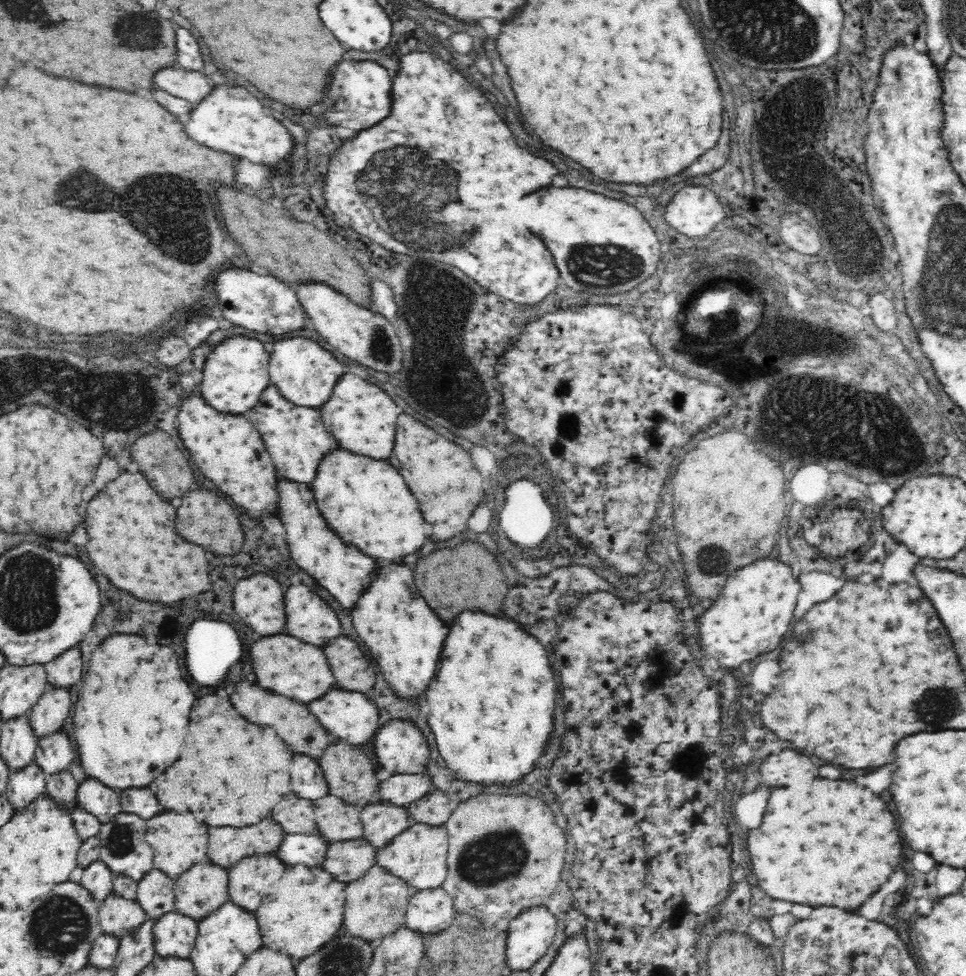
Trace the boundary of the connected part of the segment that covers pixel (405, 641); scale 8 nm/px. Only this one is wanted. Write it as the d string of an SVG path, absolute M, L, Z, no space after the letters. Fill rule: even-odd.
M406 566L392 568L394 570L380 570L378 582L372 584L366 596L362 596L358 608L352 614L352 622L390 690L400 698L416 700L430 688L430 682L436 678L444 650L442 646L448 638L448 628L420 598L416 586L412 586L412 570Z

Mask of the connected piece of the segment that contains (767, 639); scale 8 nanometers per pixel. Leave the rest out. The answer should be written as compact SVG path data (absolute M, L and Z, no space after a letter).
M758 560L754 564L748 564L746 568L736 570L728 580L726 586L722 588L720 598L712 604L716 608L707 608L704 614L697 618L696 634L700 640L700 650L704 648L708 656L716 658L716 661L722 670L732 669L734 666L740 666L746 660L760 656L762 652L770 652L780 646L782 636L790 630L794 608L798 602L798 594L802 592L800 580L792 574L792 566L780 560Z

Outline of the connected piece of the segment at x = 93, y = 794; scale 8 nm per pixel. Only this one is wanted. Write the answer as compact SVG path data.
M87 778L79 785L77 803L78 808L93 814L101 823L123 812L118 791L96 779Z

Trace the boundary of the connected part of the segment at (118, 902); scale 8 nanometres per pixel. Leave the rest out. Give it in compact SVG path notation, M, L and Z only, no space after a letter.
M112 893L99 903L97 919L104 934L114 935L121 941L129 939L148 920L148 916L136 900L126 900Z

